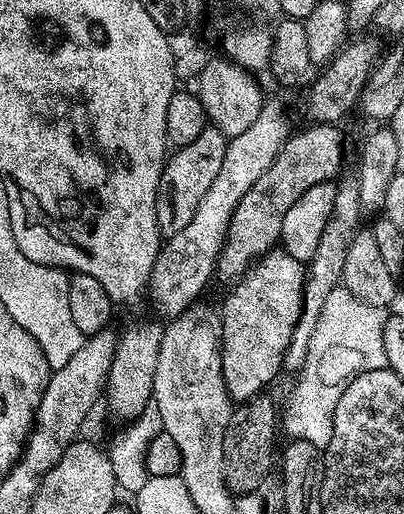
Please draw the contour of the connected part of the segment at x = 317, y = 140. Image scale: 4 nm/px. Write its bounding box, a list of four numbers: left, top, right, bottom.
[215,124,345,282]

